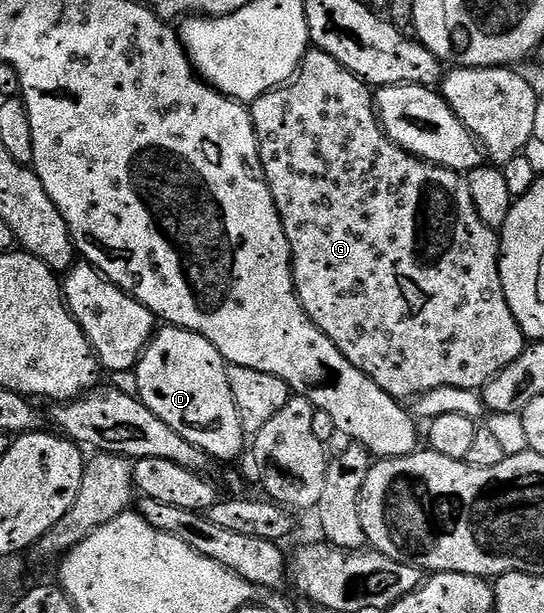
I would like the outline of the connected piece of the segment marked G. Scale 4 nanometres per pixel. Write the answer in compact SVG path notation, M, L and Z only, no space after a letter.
M312 48L302 58L300 68L297 70L295 76L280 88L275 88L259 96L259 98L250 105L250 111L252 113L252 125L256 131L256 141L258 142L258 150L260 151L264 180L270 186L270 194L278 206L278 214L284 223L286 238L292 247L292 282L296 286L296 297L300 299L300 304L306 310L309 318L311 318L312 324L318 326L318 330L322 330L322 334L326 334L326 338L330 338L330 342L334 342L334 346L338 346L338 350L342 350L344 357L354 366L358 366L358 370L362 370L362 374L366 374L374 382L378 382L378 386L382 390L386 390L386 394L390 394L394 399L401 402L408 402L420 396L423 392L429 392L438 386L458 386L462 390L470 390L471 388L477 390L483 389L484 385L489 384L499 372L506 370L506 366L510 366L510 362L514 362L514 358L518 358L524 353L526 347L524 331L518 326L514 314L510 314L510 306L506 302L506 294L502 290L502 278L500 277L500 238L497 229L486 226L486 222L482 222L482 218L478 216L478 210L474 208L474 198L470 198L470 186L468 185L467 179L465 179L461 173L452 172L449 168L443 168L437 164L427 164L424 160L419 160L416 156L411 156L406 150L399 148L398 145L388 137L380 124L380 117L376 115L374 92L369 85L359 80L350 70L346 70L342 66L342 62L330 58L330 54L326 54L320 48Z

